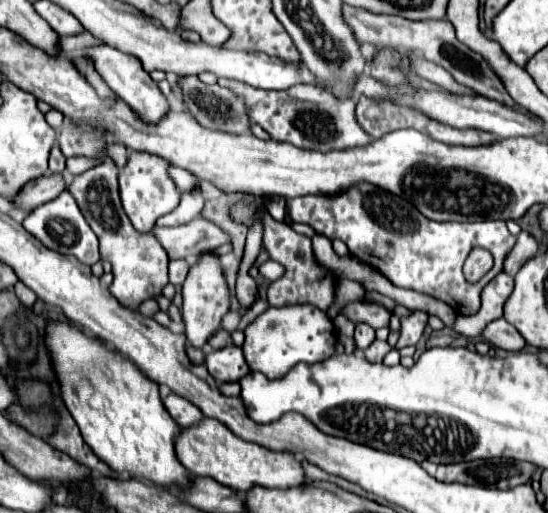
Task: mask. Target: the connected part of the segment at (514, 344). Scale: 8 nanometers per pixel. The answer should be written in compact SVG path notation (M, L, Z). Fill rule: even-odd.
M499 318L487 324L487 328L483 330L483 340L511 352L521 352L525 348L525 340L505 318Z

